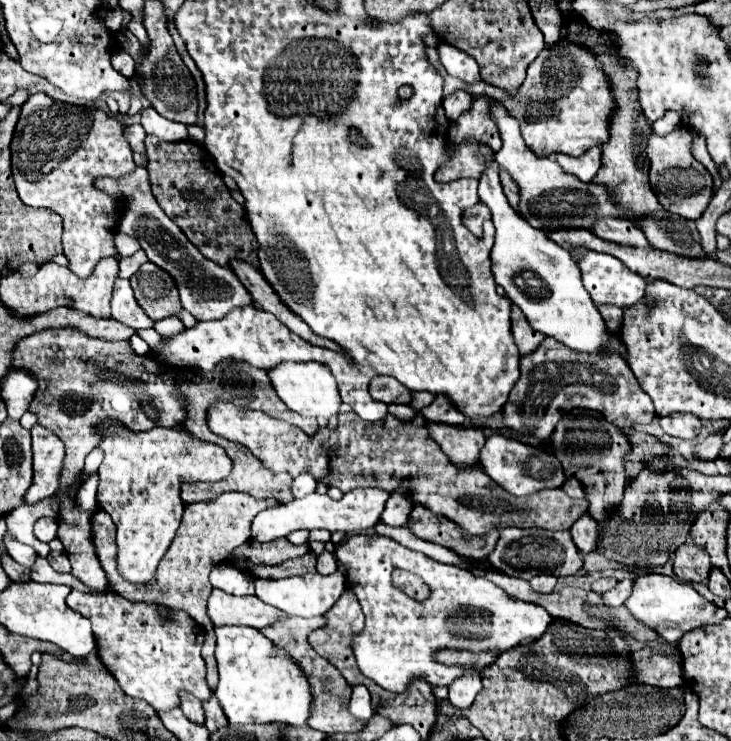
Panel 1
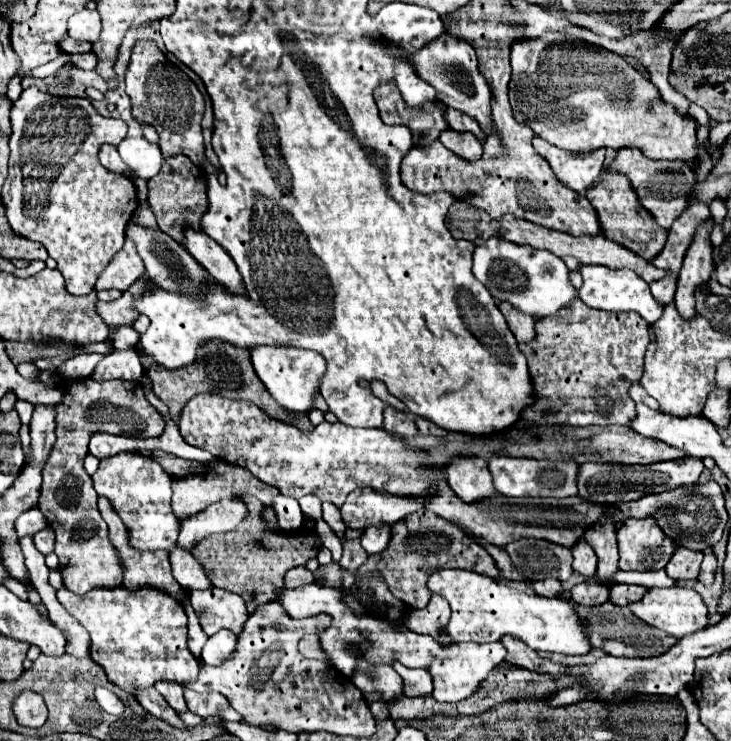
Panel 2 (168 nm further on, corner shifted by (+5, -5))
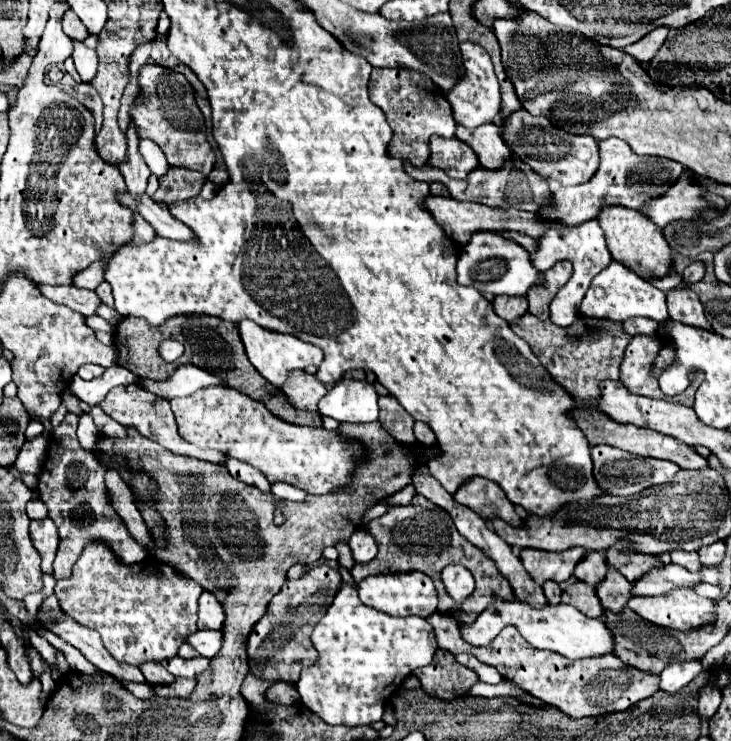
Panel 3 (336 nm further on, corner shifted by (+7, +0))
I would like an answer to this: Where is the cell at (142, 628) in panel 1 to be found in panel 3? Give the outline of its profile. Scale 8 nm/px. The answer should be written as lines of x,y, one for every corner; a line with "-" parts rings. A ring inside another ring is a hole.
91,540
75,562
71,578
57,580
55,584
55,596
59,598
61,610
75,622
97,630
109,654
131,666
141,666
145,660
163,662
177,654
183,640
197,630
197,598
201,592
203,590
197,586
197,582
183,578
183,574
157,558
149,556
139,564
121,564
117,556
113,556
113,550
101,540

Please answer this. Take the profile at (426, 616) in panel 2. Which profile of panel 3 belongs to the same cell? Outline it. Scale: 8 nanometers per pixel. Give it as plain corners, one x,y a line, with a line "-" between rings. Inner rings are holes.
431,614
427,618
431,626
435,628
437,644
439,648
451,652
451,654
473,654
481,662
493,666
499,670
499,674
505,680
515,682
521,690
527,694
543,700
545,704
559,708
571,718
583,718
583,716
603,716
611,712
625,712
629,706
637,704
643,698
653,696
659,690
659,676
643,674
637,668
625,666
617,656
607,654
603,658
587,658
587,660
569,660
561,654
555,654
551,650
539,650
533,648
525,638
521,638
513,626
507,626
491,644
485,648
469,646
459,628
457,622
447,618
447,614

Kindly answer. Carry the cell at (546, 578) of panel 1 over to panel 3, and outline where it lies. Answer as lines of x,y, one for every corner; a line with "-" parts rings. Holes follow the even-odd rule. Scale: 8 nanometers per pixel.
545,582
543,590
545,590
545,596
547,596
549,604
559,604
561,602
561,588
559,588
557,582

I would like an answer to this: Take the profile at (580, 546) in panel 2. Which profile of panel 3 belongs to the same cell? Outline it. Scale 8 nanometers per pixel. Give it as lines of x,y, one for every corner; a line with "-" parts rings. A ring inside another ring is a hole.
587,552
587,558
583,558
583,562
579,562
579,566
575,568
575,578
597,588
597,584
601,584
605,580
607,574
607,560
605,554
601,552

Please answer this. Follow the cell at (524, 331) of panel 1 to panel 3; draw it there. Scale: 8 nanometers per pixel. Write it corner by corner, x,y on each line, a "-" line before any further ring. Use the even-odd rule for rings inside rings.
495,296
493,300
493,310
497,316
503,320
511,322
527,312
527,298
507,298
507,296

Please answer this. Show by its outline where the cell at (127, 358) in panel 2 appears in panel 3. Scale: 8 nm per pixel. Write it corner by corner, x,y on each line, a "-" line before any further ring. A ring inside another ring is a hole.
85,364
77,372
77,376
81,376
83,380
93,380
93,378
97,378
101,374
103,374
103,368
101,366
95,366
95,364

